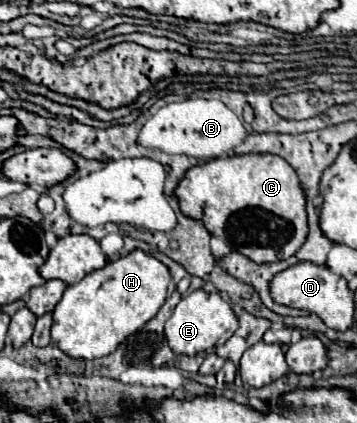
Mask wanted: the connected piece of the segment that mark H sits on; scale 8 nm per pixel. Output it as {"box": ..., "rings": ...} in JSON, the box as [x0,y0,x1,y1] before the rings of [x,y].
{"box":[52,249,170,359],"rings":[[[140,249],[108,261],[102,269],[88,273],[80,283],[66,287],[52,313],[52,341],[74,359],[106,357],[158,313],[168,297],[170,283],[168,267]]]}

